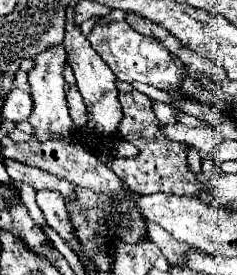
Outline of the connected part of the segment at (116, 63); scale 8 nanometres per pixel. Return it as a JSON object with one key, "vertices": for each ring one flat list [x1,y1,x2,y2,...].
{"vertices":[[126,20,96,26,88,34,88,40,94,46,94,50,102,56,102,60,110,66,110,70,116,74,116,78,122,82,144,82,144,84,150,84,154,88,162,88,166,92,172,92,174,88,182,86,184,64,180,60,176,60,154,38,142,36,136,30,132,30]]}

